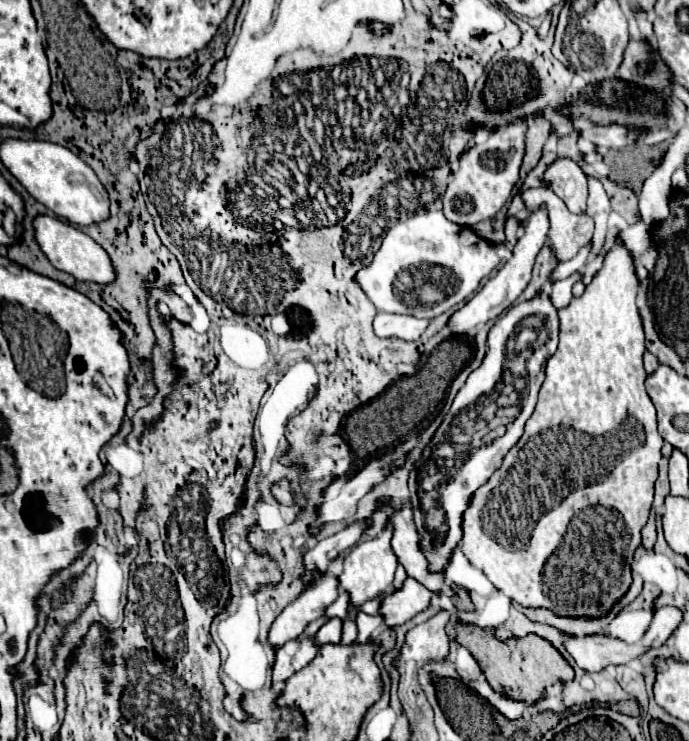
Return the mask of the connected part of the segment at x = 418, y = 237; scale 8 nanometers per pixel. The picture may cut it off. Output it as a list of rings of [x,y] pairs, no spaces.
[[[419,209],[416,216],[386,230],[372,264],[356,274],[356,282],[380,312],[436,318],[472,296],[480,280],[498,264],[498,244],[480,238],[468,226],[450,222],[442,210]]]

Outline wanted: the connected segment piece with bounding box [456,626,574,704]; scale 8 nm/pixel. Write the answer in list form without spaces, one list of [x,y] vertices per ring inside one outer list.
[[[464,626],[460,628],[456,642],[464,646],[484,666],[484,674],[492,690],[512,700],[534,704],[544,698],[548,686],[556,682],[574,680],[574,670],[570,668],[570,664],[558,654],[558,650],[548,640],[542,640],[536,634],[528,634],[520,640],[502,642],[492,632],[486,632],[476,626]]]

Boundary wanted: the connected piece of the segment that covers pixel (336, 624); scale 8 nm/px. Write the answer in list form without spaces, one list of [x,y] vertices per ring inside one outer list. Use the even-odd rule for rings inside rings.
[[[330,618],[328,624],[324,624],[316,632],[316,642],[318,644],[338,644],[342,640],[342,620],[340,618]]]

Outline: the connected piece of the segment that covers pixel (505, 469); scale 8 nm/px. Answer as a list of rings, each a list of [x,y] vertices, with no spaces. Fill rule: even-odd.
[[[612,244],[608,246],[608,256],[600,272],[592,278],[592,282],[586,286],[584,294],[580,298],[572,298],[566,308],[558,310],[560,318],[560,344],[556,354],[548,360],[546,364],[546,380],[540,388],[540,398],[536,404],[534,414],[526,422],[524,436],[520,442],[506,454],[502,466],[492,474],[492,478],[476,490],[468,510],[464,512],[464,554],[470,560],[472,566],[482,570],[488,580],[504,592],[508,598],[518,602],[524,608],[548,608],[556,616],[566,616],[566,618],[602,618],[606,616],[612,606],[628,592],[632,584],[632,558],[634,550],[640,546],[640,530],[648,522],[648,514],[652,508],[654,500],[654,482],[658,478],[658,462],[660,462],[660,450],[662,450],[662,436],[658,434],[656,428],[656,408],[652,400],[646,394],[644,380],[646,372],[642,366],[642,356],[646,352],[644,348],[644,330],[642,330],[642,320],[636,308],[636,294],[638,294],[638,278],[634,274],[632,266],[632,256],[622,244]],[[606,520],[618,520],[620,526],[610,526]]]

